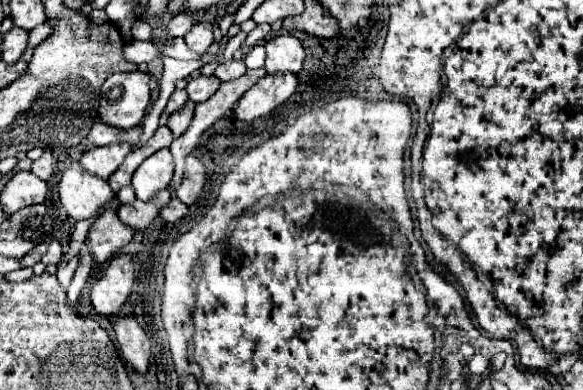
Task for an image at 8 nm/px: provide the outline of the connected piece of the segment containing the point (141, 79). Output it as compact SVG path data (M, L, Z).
M140 70L130 74L112 74L106 84L102 84L98 108L100 120L118 128L140 124L150 104L148 80L150 74Z

